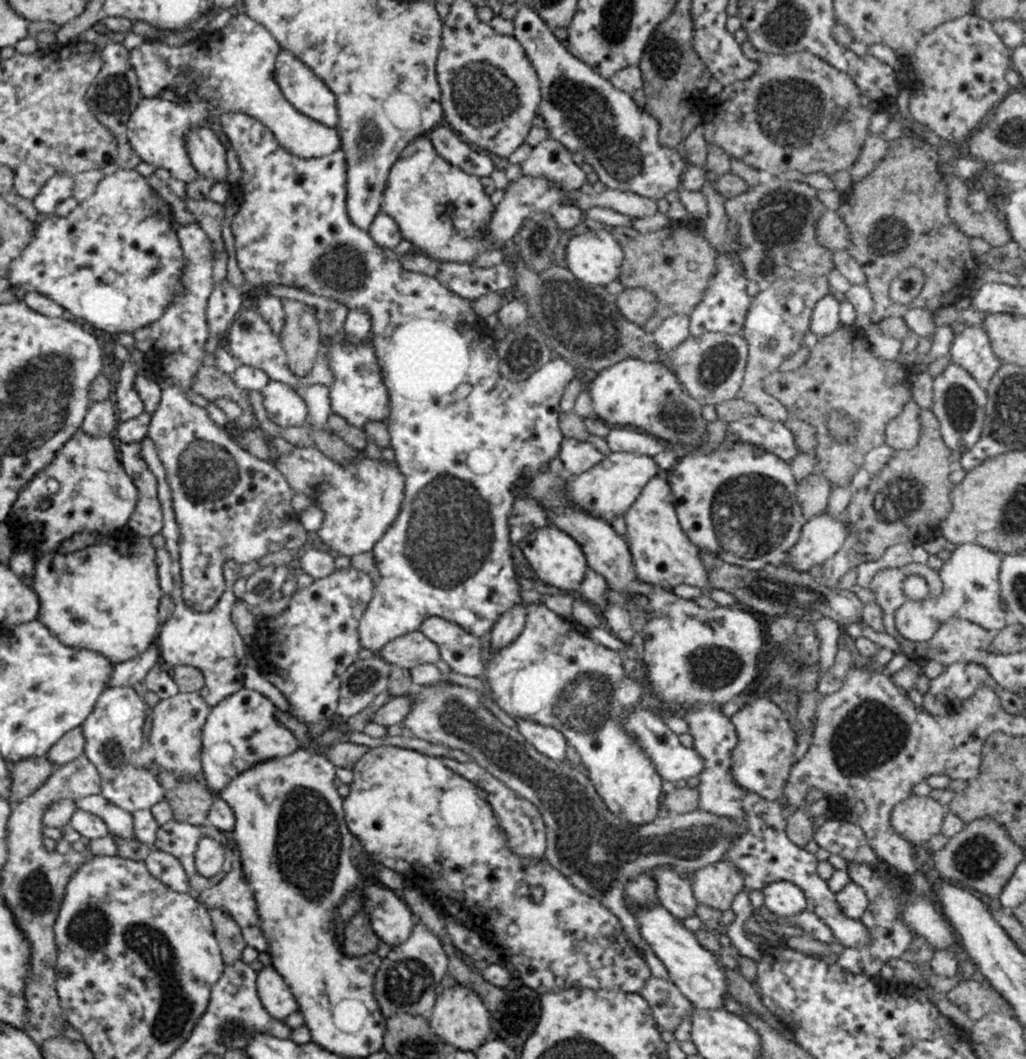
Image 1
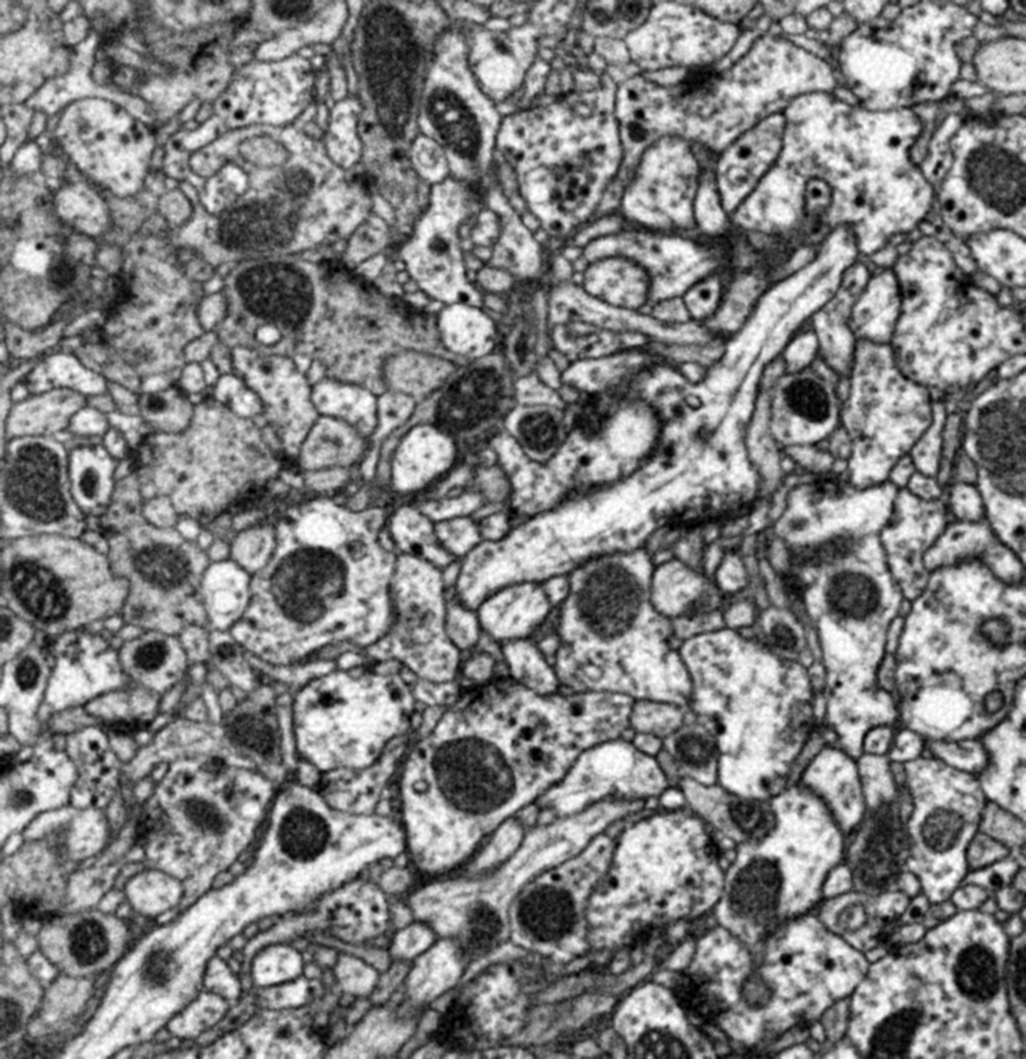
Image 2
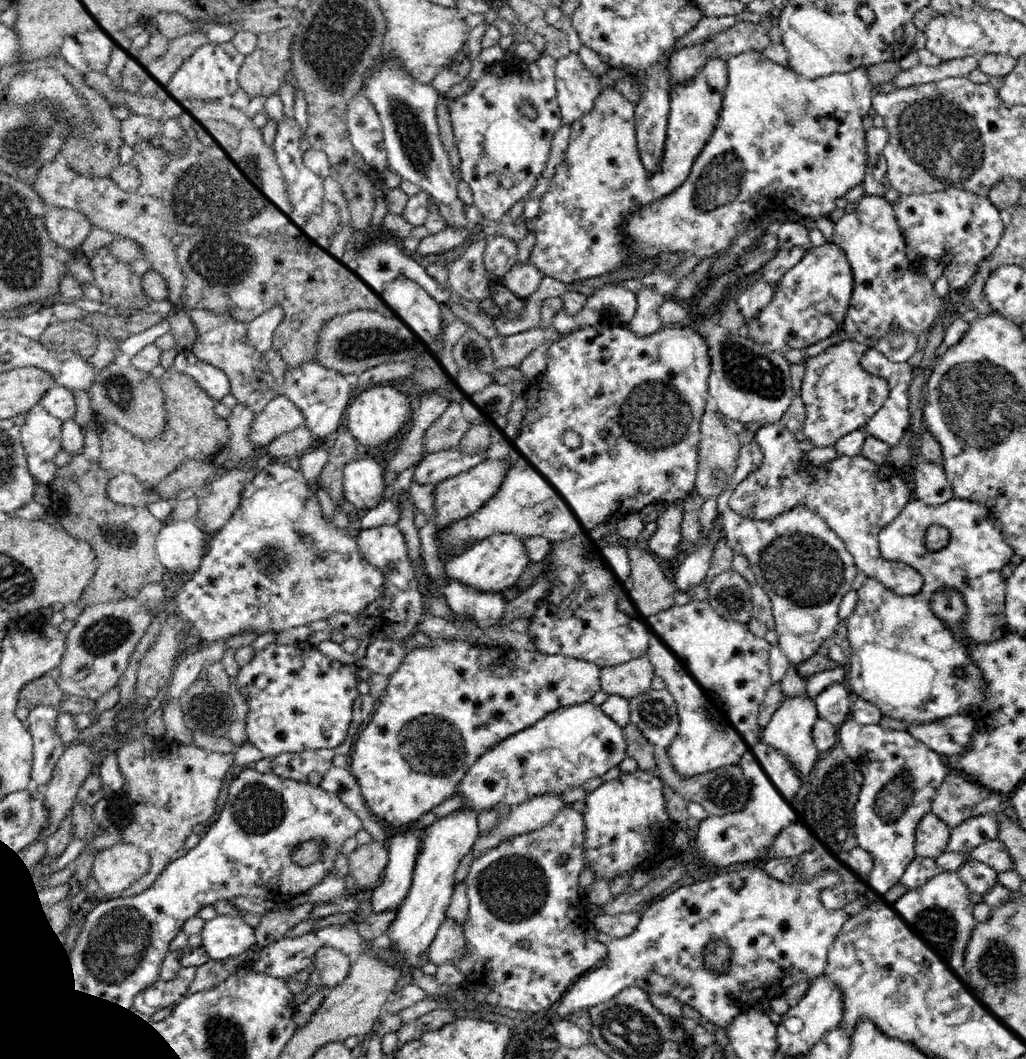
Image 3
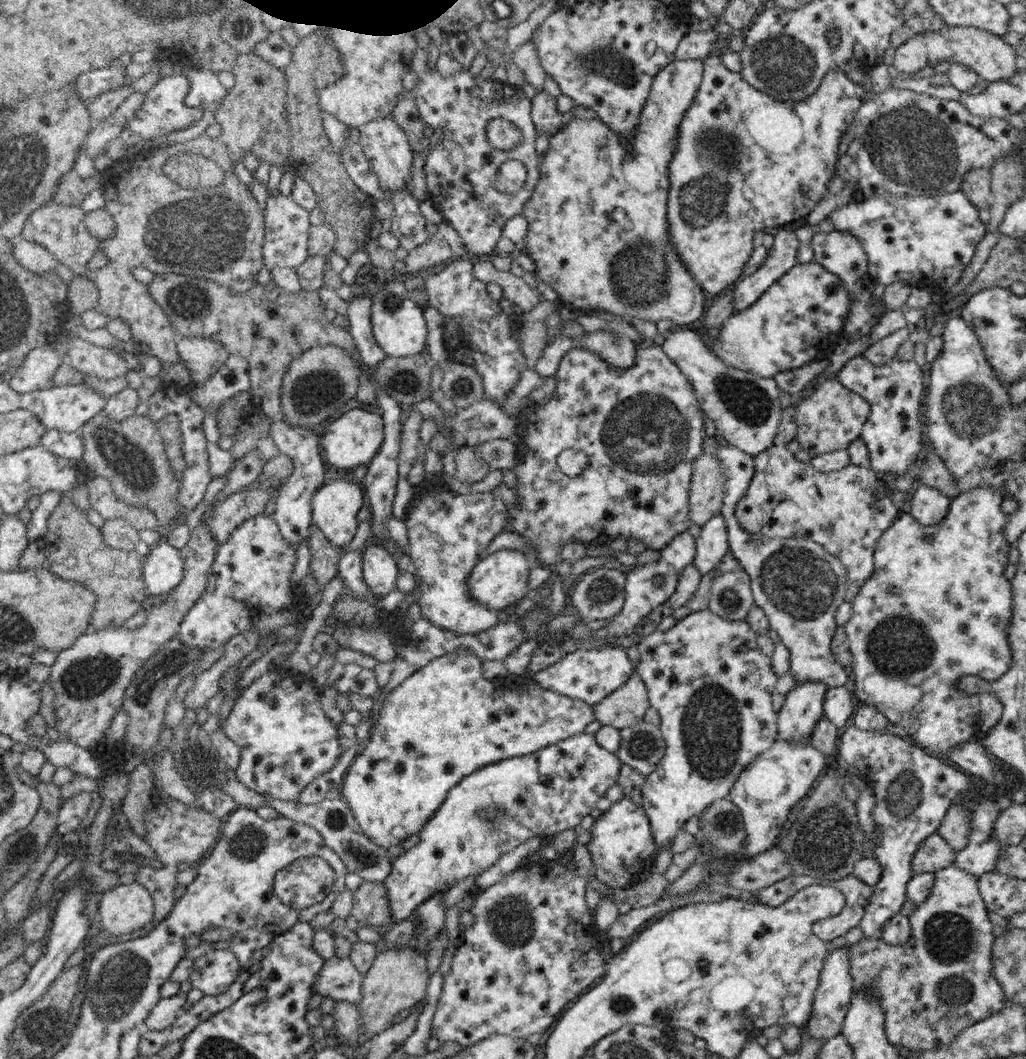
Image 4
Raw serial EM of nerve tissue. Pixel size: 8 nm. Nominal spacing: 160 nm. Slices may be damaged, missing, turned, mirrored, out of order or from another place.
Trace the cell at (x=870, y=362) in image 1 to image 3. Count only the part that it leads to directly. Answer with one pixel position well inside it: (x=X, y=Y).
(x=193, y=431)

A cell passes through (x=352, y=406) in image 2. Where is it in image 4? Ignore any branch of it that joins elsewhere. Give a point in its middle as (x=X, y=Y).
(x=293, y=513)

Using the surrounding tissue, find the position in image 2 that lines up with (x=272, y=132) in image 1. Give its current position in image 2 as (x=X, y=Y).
(x=789, y=202)

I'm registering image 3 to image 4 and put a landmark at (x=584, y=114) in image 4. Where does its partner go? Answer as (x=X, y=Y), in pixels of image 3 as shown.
(x=603, y=90)

